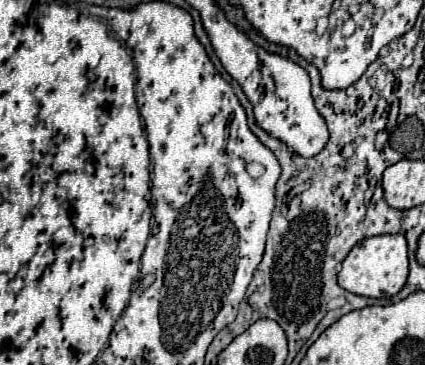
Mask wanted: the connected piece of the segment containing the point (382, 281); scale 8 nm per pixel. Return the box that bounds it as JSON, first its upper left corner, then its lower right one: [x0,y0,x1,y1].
[339,234,409,298]

